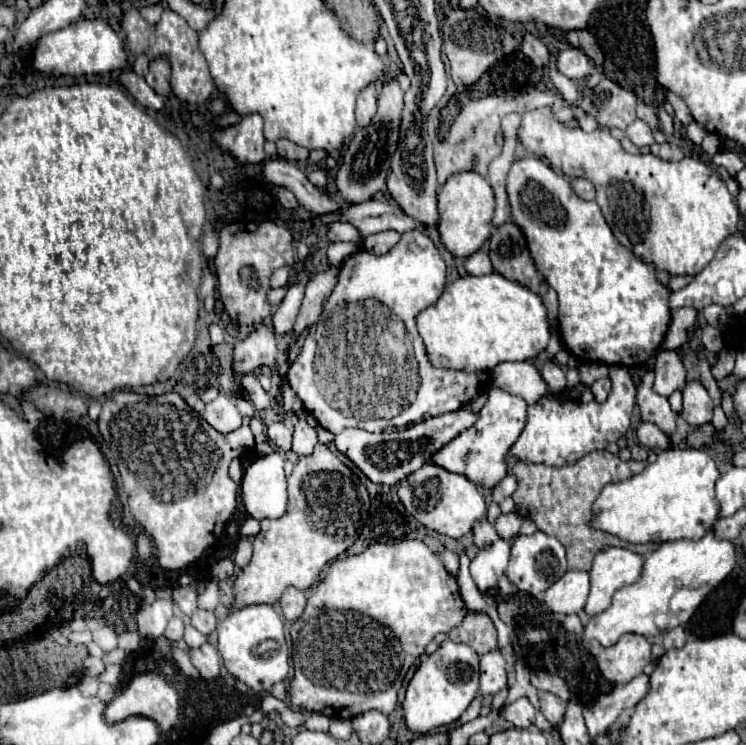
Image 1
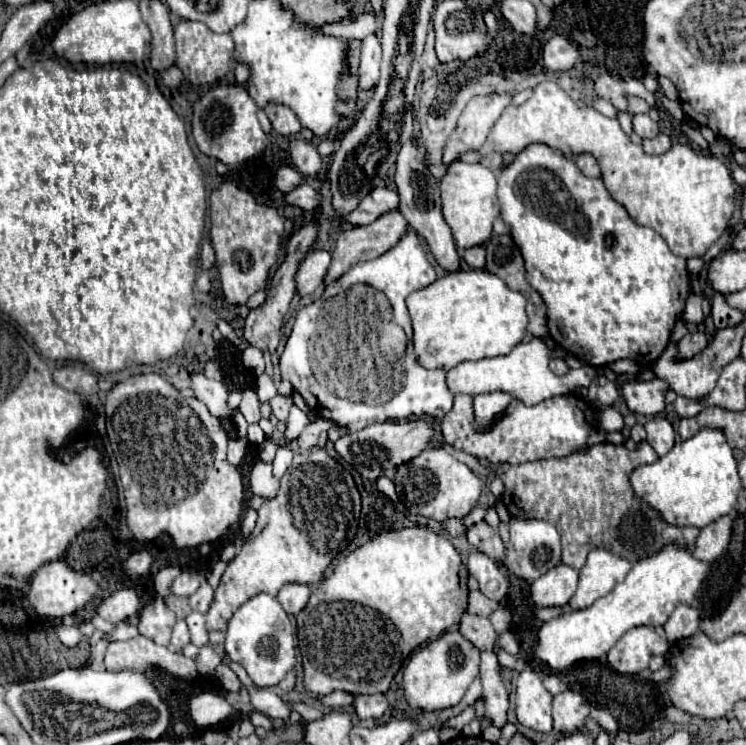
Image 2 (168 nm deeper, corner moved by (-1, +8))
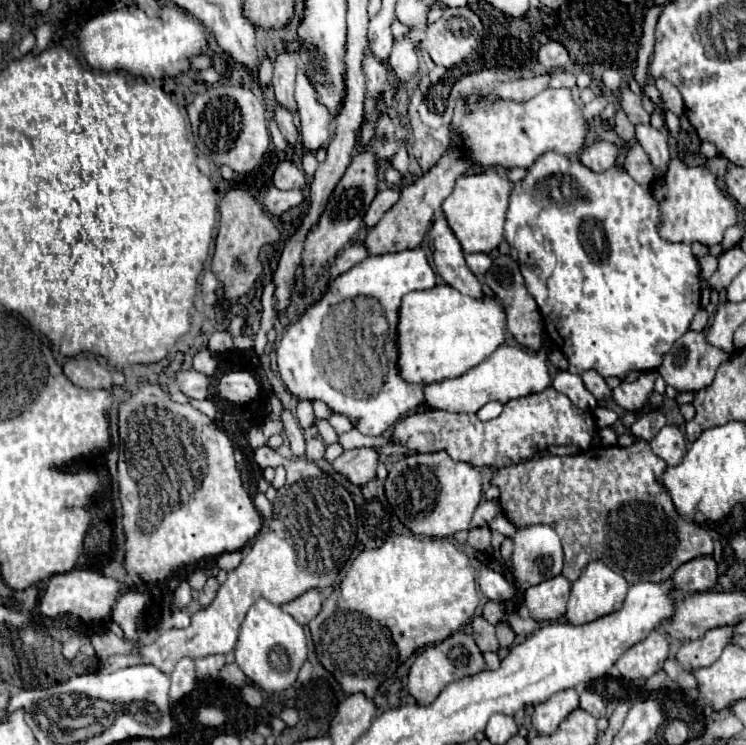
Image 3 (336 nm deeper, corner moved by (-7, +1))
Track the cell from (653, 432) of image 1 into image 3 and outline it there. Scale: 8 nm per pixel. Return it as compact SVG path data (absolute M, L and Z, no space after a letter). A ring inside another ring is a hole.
M664 426L650 442L650 448L654 450L654 454L664 458L668 466L676 466L682 462L686 440L676 426Z

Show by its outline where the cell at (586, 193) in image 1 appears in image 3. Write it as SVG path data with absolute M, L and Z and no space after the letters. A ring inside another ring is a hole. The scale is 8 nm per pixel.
M592 142L580 154L580 162L592 172L604 172L614 166L618 154L618 146L610 142Z

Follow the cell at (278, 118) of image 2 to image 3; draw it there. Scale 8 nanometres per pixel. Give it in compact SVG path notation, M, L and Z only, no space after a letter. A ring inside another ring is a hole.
M280 42L276 48L276 62L274 62L274 96L278 104L284 104L288 112L296 112L296 100L294 100L294 80L296 80L296 66L298 66L298 54L284 52L284 44Z

